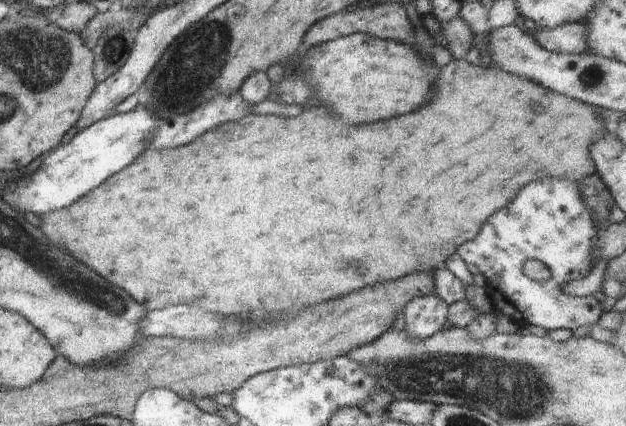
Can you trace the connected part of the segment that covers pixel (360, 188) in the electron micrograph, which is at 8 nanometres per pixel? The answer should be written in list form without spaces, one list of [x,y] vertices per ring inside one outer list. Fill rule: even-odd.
[[[454,58],[447,66],[440,68],[435,80],[433,100],[425,108],[409,116],[399,116],[387,122],[343,126],[327,114],[317,114],[317,108],[309,108],[308,105],[297,118],[251,113],[237,122],[227,122],[215,130],[209,130],[203,136],[189,140],[189,144],[181,148],[157,150],[149,147],[127,168],[109,176],[72,205],[43,214],[39,227],[47,235],[47,244],[68,251],[73,258],[105,278],[107,282],[123,288],[147,311],[159,310],[173,304],[189,304],[203,306],[203,310],[211,310],[217,314],[241,314],[265,308],[265,304],[271,300],[275,300],[277,312],[283,312],[291,306],[297,306],[298,310],[356,292],[367,284],[376,285],[381,280],[392,281],[410,273],[443,269],[448,259],[459,251],[464,242],[473,240],[479,234],[483,222],[487,222],[493,212],[507,206],[507,202],[513,200],[513,196],[527,182],[535,182],[539,178],[545,178],[547,174],[551,178],[565,180],[583,180],[593,174],[596,166],[589,152],[590,136],[605,133],[606,130],[605,122],[598,119],[593,105],[565,98],[525,78],[513,78],[513,74],[507,74],[497,66],[473,66],[473,62]]]

